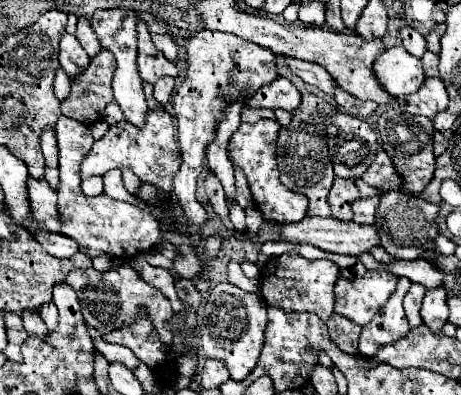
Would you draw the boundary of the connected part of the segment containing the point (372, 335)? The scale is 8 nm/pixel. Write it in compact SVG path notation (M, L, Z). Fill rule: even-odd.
M400 277L396 291L394 295L390 295L388 303L384 303L384 307L374 315L374 319L362 327L360 345L358 345L360 355L372 357L382 345L398 341L408 333L408 321L402 309L402 299L410 285L412 283L406 277L404 279Z

